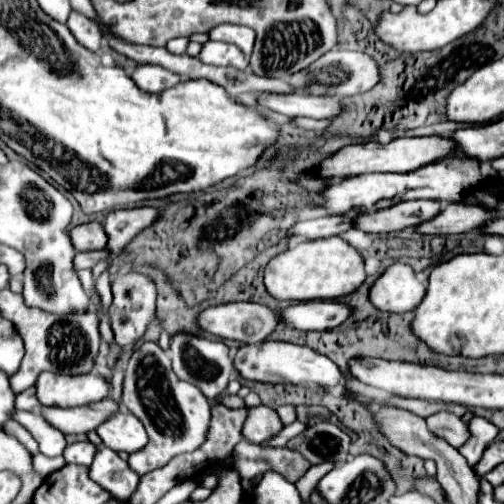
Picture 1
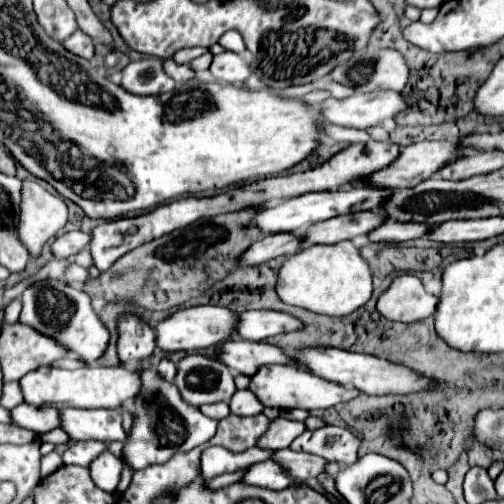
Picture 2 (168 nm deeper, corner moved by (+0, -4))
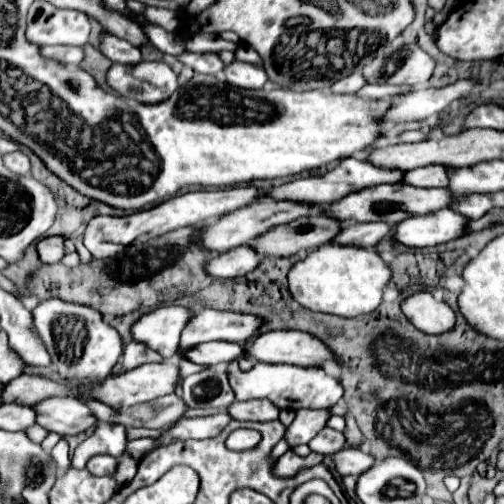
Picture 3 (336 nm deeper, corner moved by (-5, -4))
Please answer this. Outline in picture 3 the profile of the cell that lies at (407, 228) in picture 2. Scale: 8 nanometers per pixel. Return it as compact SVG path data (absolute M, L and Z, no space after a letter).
M342 223L342 231L338 231L338 245L352 247L374 247L382 237L390 235L392 227L386 223Z

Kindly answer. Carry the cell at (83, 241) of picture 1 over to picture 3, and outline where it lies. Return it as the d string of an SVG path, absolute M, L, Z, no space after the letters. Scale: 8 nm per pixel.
M46 237L36 243L36 251L42 263L58 263L64 257L64 239L62 237Z

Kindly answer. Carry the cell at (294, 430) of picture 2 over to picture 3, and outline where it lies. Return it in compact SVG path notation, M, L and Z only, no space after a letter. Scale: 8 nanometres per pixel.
M302 409L302 411L298 411L294 423L286 429L288 445L296 447L300 443L308 443L310 439L314 439L326 427L326 421L330 417L332 417L330 409L322 409L322 411Z

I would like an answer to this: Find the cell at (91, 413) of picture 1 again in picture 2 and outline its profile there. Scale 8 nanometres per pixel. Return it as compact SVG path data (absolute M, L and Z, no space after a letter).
M21 403L11 411L11 417L15 425L35 433L47 433L61 425L61 413L55 407L33 407L29 403Z

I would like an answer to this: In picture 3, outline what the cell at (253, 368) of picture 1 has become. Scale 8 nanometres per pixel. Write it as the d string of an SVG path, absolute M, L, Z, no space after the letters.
M208 341L208 343L198 343L190 351L178 349L178 355L184 355L192 363L218 365L218 363L230 363L232 359L240 359L244 355L244 347L228 341Z

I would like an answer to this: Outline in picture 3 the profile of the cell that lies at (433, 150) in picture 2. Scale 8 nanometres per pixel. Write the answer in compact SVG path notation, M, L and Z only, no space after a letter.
M348 157L342 159L338 167L334 167L332 171L320 175L320 177L308 177L308 179L296 179L284 185L276 185L270 187L264 197L272 197L276 201L294 201L294 203L308 203L308 205L316 205L316 207L326 207L326 203L338 201L342 197L346 197L348 193L360 191L364 187L370 185L380 185L380 183L398 183L404 177L404 171L386 171L380 167L370 165L364 159L356 159L356 157Z

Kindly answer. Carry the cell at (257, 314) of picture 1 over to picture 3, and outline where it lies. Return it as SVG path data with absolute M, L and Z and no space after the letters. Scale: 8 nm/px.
M156 307L132 323L130 339L158 351L164 359L174 357L180 343L182 327L188 323L190 315L192 313L186 307Z

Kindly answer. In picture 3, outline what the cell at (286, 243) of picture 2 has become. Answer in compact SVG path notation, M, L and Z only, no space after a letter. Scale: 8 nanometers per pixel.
M238 247L234 251L226 251L208 259L206 273L216 279L232 279L238 275L246 275L248 271L258 267L258 263L254 263L254 257L256 261L260 261L260 257L254 255L250 247Z

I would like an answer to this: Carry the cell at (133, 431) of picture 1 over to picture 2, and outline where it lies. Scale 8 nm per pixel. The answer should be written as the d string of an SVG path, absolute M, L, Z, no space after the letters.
M61 409L61 429L75 441L125 441L119 409Z

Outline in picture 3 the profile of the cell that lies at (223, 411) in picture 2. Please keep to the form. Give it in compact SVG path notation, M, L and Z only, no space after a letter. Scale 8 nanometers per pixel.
M178 395L160 397L152 403L142 403L142 405L134 405L134 407L120 409L120 411L114 411L108 405L94 401L94 399L80 397L80 401L86 403L100 421L106 421L106 423L114 421L126 427L150 427L150 429L158 429L162 425L178 421L182 413L188 409Z

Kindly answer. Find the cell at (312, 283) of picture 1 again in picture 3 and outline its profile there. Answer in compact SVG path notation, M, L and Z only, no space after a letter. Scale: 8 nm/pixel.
M326 243L314 249L304 261L296 261L288 273L292 297L310 311L340 317L358 317L374 311L382 301L382 289L392 279L392 269L374 251L362 247L342 247Z

